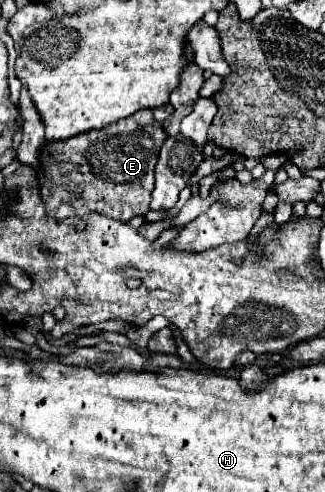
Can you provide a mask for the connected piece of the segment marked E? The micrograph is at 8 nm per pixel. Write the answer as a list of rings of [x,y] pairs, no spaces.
[[[139,110],[101,130],[89,130],[69,140],[47,142],[39,156],[37,184],[51,218],[63,220],[99,212],[107,218],[127,222],[149,210],[155,162],[165,142],[161,124],[153,120],[151,110]]]

